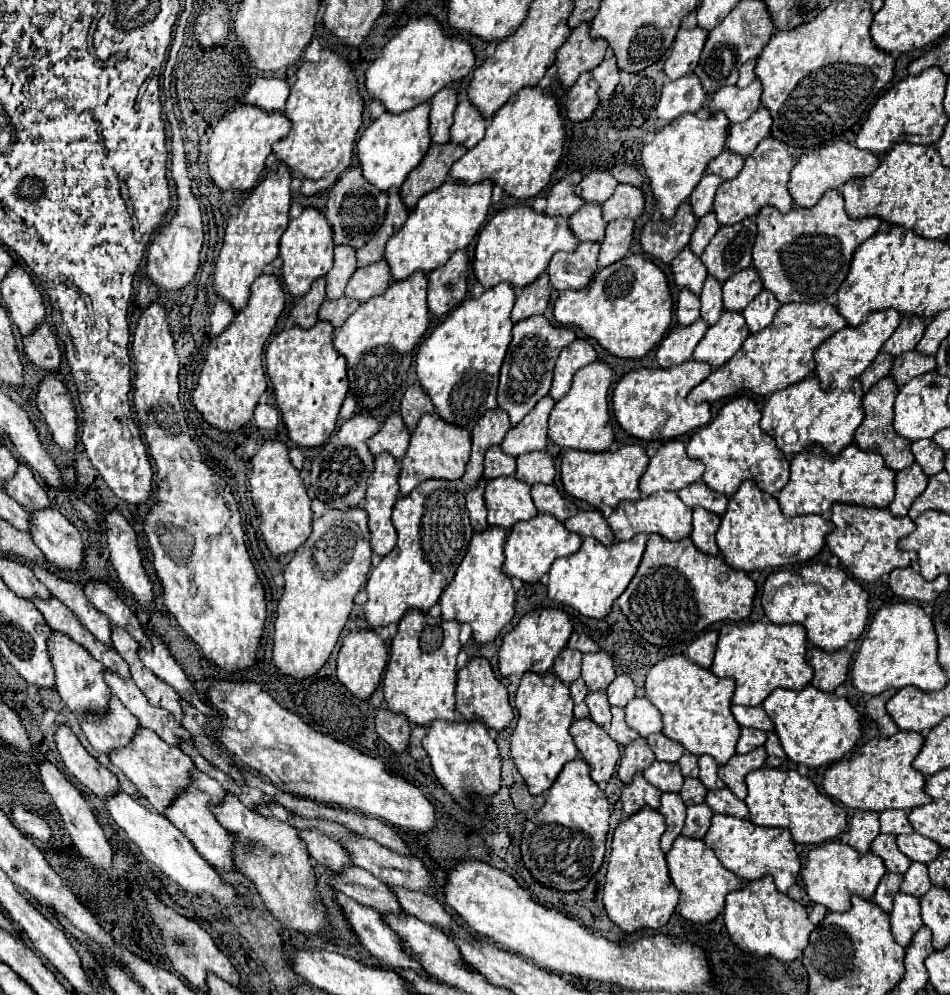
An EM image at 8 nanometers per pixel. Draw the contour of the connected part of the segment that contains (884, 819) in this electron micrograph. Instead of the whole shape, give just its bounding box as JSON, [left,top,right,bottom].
[880,809,912,835]

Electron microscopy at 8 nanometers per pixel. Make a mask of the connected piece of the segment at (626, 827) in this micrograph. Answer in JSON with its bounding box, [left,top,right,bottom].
[604,807,678,933]

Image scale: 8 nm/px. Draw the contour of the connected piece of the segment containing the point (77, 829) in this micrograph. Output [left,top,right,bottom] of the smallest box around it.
[40,761,114,869]

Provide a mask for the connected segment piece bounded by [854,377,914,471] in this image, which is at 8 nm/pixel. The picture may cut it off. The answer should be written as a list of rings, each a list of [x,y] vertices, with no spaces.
[[[884,377],[864,395],[862,403],[864,403],[866,417],[864,417],[862,425],[856,429],[856,435],[854,435],[856,437],[854,441],[856,441],[856,445],[860,449],[876,449],[876,451],[880,451],[880,455],[886,461],[886,465],[890,469],[894,469],[894,471],[906,469],[906,467],[910,467],[914,463],[914,457],[912,457],[912,451],[910,451],[912,443],[906,441],[904,437],[900,437],[896,433],[896,429],[892,429],[892,405],[894,405],[898,389],[900,387],[896,385],[896,381],[892,377]]]

